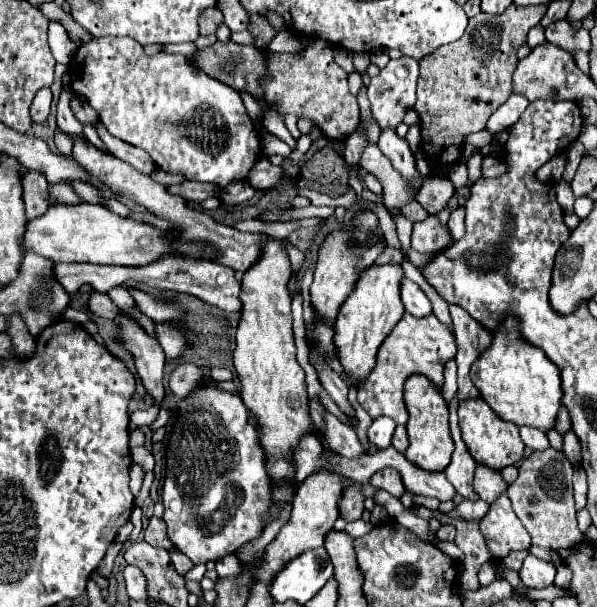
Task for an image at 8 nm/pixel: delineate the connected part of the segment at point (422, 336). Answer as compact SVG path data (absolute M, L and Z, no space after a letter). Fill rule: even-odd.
M405 312L397 326L391 330L391 334L385 338L385 342L381 344L373 372L357 388L359 404L373 420L379 416L387 416L393 418L397 424L405 424L407 422L407 408L403 402L405 380L413 374L423 374L441 390L443 368L451 358L455 358L455 354L457 342L449 326L441 324L433 314L429 314L429 318L413 318L409 312Z

